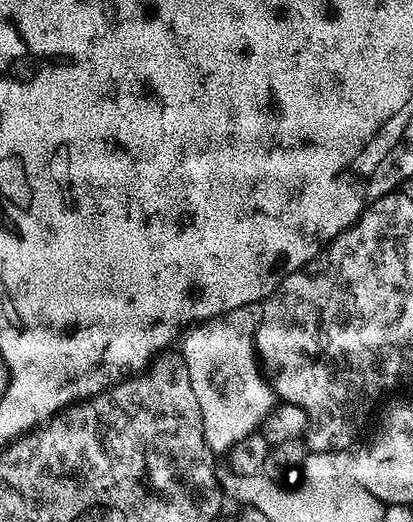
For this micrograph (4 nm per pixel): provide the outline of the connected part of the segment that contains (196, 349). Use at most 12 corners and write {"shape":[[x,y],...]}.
{"shape":[[261,304],[179,344],[215,454],[277,402],[255,347]]}

